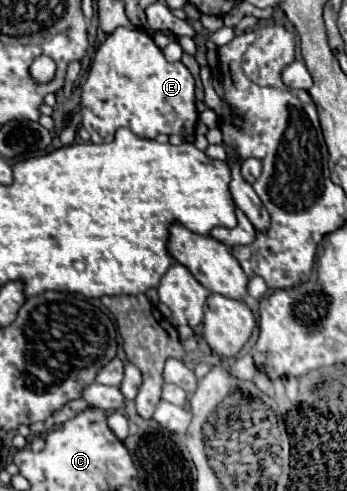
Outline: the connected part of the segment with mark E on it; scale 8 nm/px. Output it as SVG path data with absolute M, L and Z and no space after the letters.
M117 27L107 39L99 45L89 77L83 85L81 93L81 125L87 128L90 140L95 144L109 143L115 137L119 127L131 129L137 137L155 139L157 135L179 135L183 141L193 143L195 127L199 121L199 113L195 107L195 93L193 93L193 77L183 63L169 63L161 49L153 43L153 39L145 31L135 31L127 27Z

